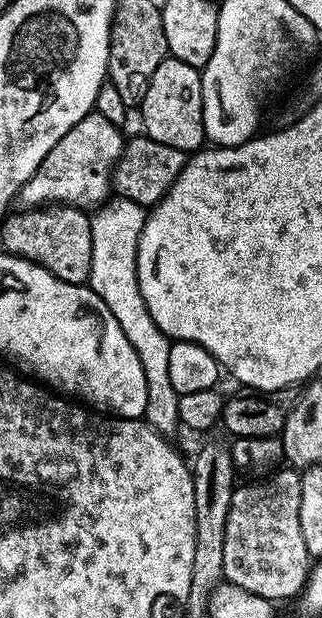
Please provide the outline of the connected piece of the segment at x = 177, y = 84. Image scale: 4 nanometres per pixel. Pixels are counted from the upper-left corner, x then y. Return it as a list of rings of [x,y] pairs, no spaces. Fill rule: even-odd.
[[[171,57],[164,59],[162,65],[154,69],[154,77],[150,77],[150,85],[140,103],[138,114],[144,122],[143,134],[150,136],[154,141],[162,141],[162,145],[174,145],[174,149],[185,153],[201,150],[205,146],[206,136],[202,117],[200,71],[186,65],[186,61],[178,61]]]

